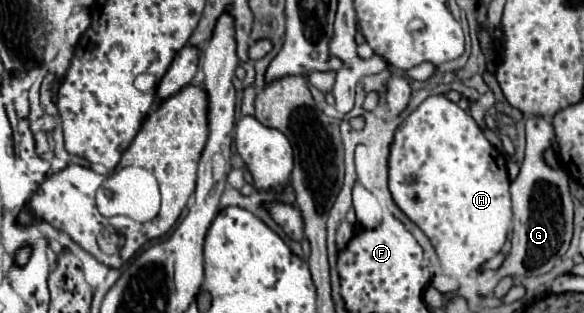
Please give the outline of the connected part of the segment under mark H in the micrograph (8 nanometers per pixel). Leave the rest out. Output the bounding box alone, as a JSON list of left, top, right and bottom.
[388,94,512,278]

